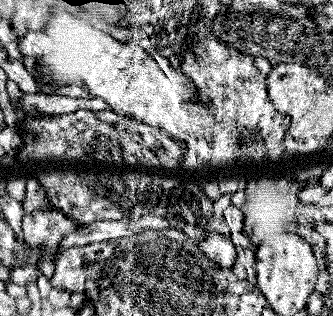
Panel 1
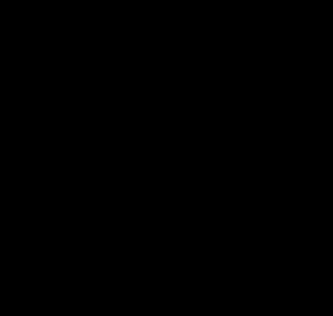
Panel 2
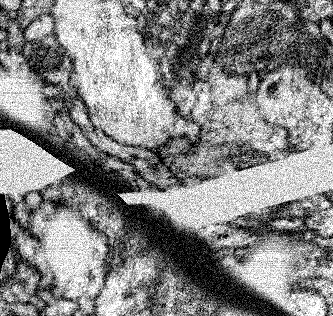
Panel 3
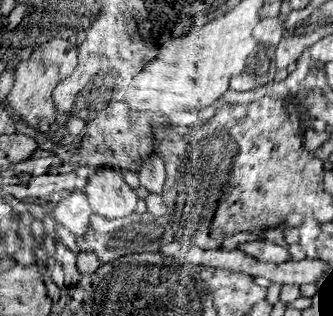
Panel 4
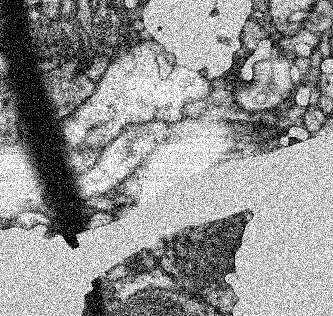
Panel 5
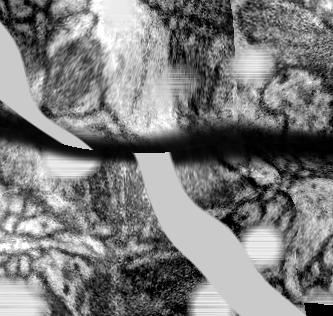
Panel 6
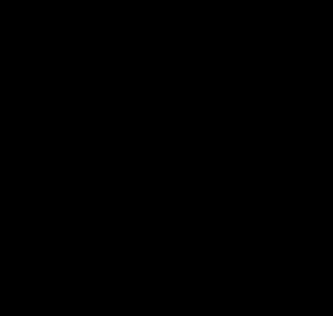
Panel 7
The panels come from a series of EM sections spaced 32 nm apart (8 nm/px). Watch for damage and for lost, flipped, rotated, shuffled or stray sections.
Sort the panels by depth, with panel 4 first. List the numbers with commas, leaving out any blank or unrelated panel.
4, 6, 1, 3, 5

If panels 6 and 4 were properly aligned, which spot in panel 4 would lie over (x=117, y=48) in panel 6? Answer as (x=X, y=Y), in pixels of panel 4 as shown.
(x=231, y=62)

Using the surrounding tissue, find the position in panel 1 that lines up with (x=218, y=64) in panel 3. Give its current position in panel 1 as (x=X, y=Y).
(x=215, y=42)

